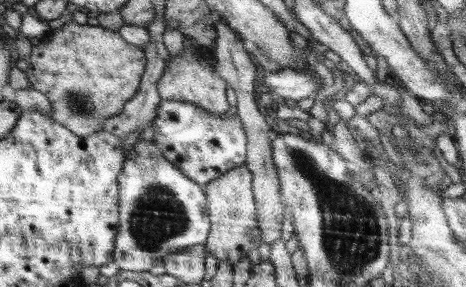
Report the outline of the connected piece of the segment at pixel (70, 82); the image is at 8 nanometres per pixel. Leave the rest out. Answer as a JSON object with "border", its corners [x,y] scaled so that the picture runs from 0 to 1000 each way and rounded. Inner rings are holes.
{"border":[[[150,73],[86,136],[62,216],[64,240],[52,258],[69,310],[92,321],[112,359],[112,415],[180,477],[217,460],[227,415],[262,394],[262,373],[296,321],[315,202],[303,167],[268,146],[255,108]]]}

